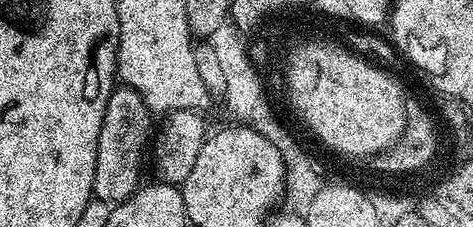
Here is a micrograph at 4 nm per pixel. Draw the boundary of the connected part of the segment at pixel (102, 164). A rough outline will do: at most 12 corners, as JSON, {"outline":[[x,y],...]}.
{"outline":[[115,85],[96,144],[93,197],[128,200],[140,189],[152,112]]}

